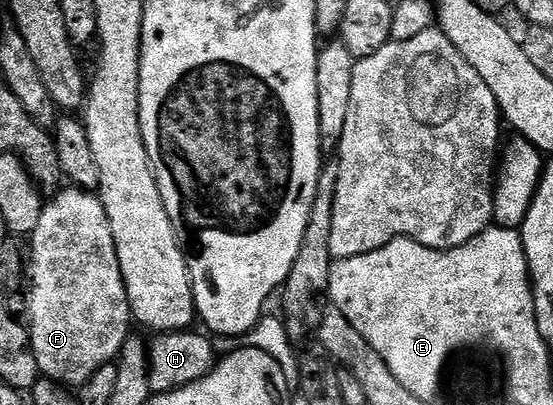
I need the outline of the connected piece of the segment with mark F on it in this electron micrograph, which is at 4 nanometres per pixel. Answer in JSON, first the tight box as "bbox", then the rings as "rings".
{"bbox":[25,185,133,389],"rings":[[[74,185],[68,186],[58,193],[52,194],[44,202],[41,221],[37,221],[37,229],[29,237],[31,251],[29,247],[29,291],[31,287],[31,296],[25,299],[25,315],[31,318],[29,330],[31,332],[31,348],[37,357],[39,374],[42,378],[51,379],[53,382],[60,384],[68,389],[78,389],[101,369],[101,365],[118,360],[119,351],[125,345],[125,341],[132,334],[133,320],[131,318],[131,306],[129,297],[125,289],[125,281],[121,277],[121,265],[117,261],[117,245],[113,241],[113,229],[109,225],[109,217],[105,213],[105,205],[99,199],[98,194],[93,191],[82,191],[80,187]]]}

